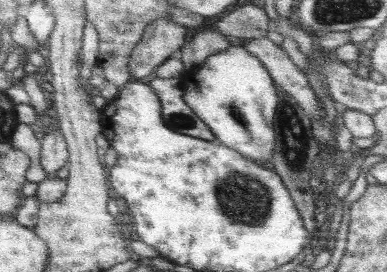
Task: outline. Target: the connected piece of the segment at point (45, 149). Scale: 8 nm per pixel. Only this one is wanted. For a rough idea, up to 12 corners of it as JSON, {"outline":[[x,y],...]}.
{"outline":[[54,121],[41,139],[40,166],[48,178],[67,165],[66,139]]}

